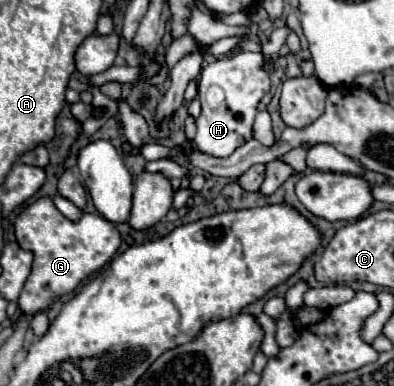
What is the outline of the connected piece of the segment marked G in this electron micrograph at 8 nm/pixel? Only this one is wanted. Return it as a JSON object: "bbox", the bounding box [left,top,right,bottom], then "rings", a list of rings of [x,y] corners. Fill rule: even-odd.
{"bbox":[16,197,120,313],"rings":[[[44,197],[26,207],[16,219],[16,239],[20,247],[34,253],[32,273],[26,280],[17,304],[26,313],[48,309],[52,297],[74,291],[86,277],[102,269],[120,247],[120,233],[114,223],[106,221],[98,213],[84,213],[80,221],[68,221],[52,203]]]}

